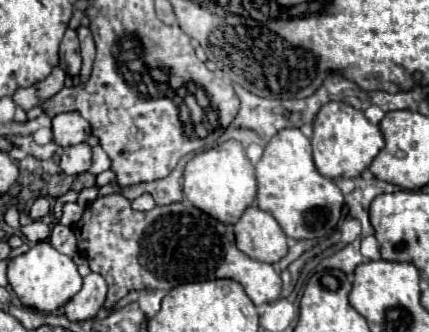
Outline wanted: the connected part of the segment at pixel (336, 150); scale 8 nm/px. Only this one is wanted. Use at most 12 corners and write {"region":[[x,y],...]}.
{"region":[[328,102],[312,156],[326,178],[354,178],[384,148],[362,110]]}

